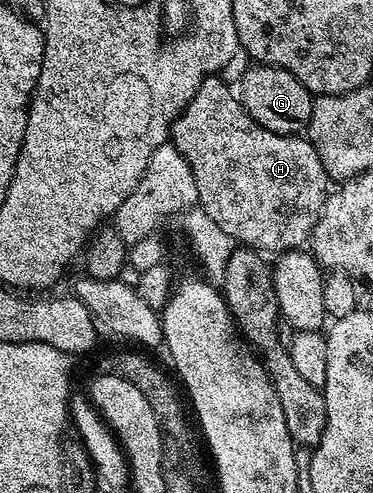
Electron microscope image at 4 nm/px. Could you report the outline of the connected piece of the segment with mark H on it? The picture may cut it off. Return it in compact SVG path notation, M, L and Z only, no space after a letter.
M217 75L206 77L203 84L199 87L199 91L195 91L195 95L191 101L187 103L185 110L173 120L173 128L171 130L171 142L173 146L182 153L183 159L187 161L188 167L191 167L191 174L194 175L195 186L198 192L197 205L199 209L209 215L212 222L214 222L220 230L225 231L238 246L256 249L265 255L270 255L269 253L273 253L272 255L280 255L291 249L300 249L312 238L315 223L319 219L319 215L325 206L325 200L327 200L331 192L331 178L323 167L319 151L313 146L308 136L267 131L267 127L255 123L255 119L251 119L251 115L241 106L240 96L238 96L234 90L232 93L232 91L229 90L228 83L220 81L221 79L222 78Z

